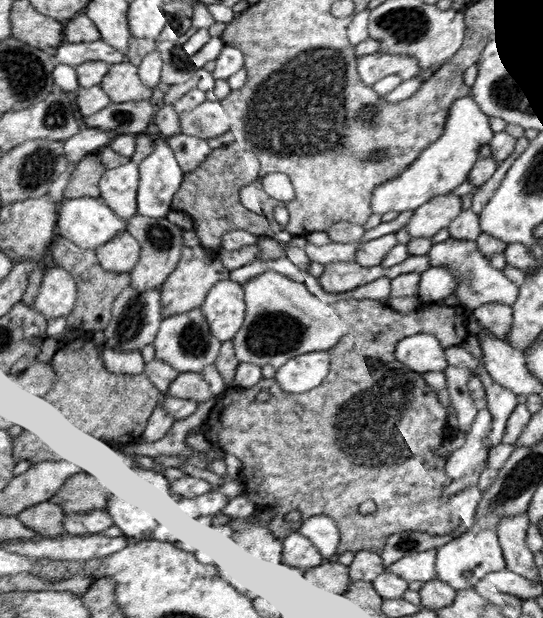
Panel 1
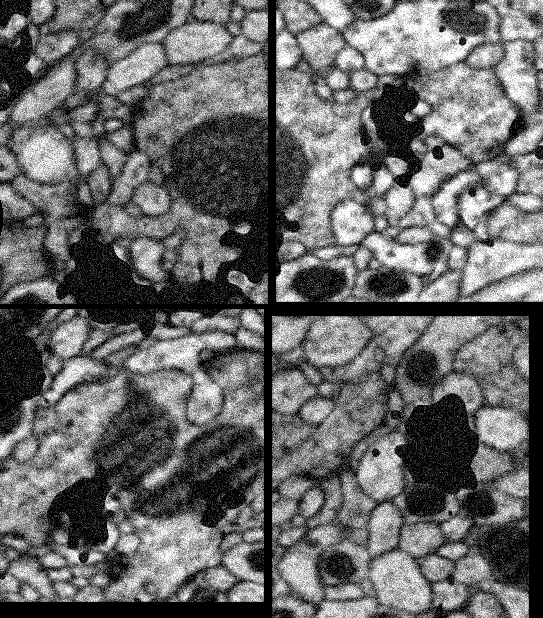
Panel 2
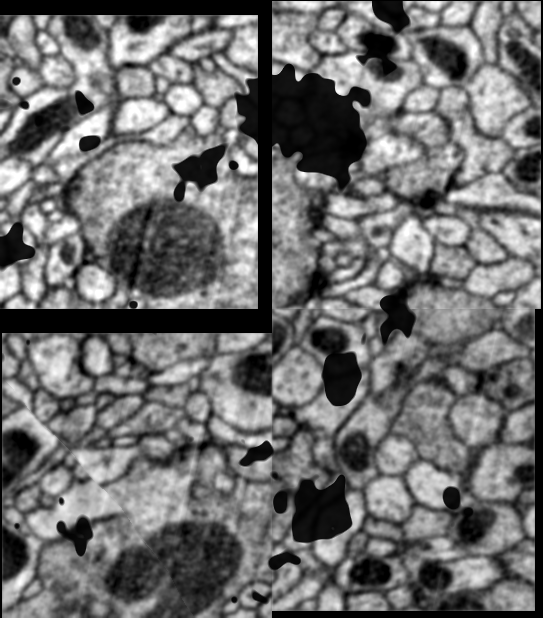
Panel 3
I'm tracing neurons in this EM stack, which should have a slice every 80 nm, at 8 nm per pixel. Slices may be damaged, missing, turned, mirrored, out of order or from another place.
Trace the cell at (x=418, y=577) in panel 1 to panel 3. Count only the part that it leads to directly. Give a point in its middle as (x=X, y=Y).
(x=138, y=115)

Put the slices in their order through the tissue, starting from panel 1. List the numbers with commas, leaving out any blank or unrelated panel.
1, 3, 2

